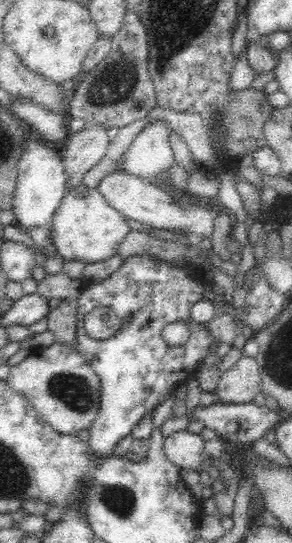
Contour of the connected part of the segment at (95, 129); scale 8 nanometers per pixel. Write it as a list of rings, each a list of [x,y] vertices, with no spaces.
[[[94,124],[91,128],[79,130],[70,135],[70,138],[64,143],[66,146],[65,151],[61,153],[64,170],[68,173],[68,189],[66,189],[66,193],[81,186],[87,171],[90,171],[104,157],[106,148],[111,142],[112,133],[112,130],[107,129],[103,125]]]

